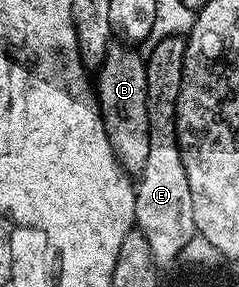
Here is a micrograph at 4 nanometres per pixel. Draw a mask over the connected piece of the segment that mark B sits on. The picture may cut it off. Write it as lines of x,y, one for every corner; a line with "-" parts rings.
125,43
110,44
101,68
95,73
97,103
101,106
101,118
111,139
117,161
126,174
139,175
143,163
147,163
147,150
151,143
151,131
147,119
147,71
145,57
136,48

